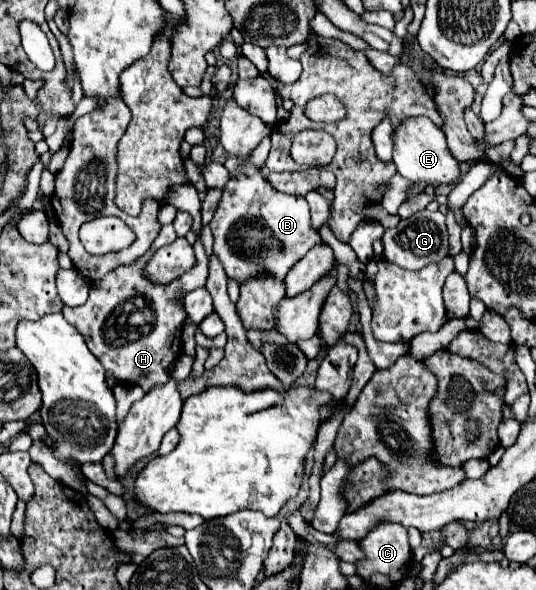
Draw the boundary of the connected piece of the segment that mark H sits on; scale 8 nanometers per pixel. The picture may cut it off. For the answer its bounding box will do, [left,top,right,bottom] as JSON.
[63,261,207,393]

